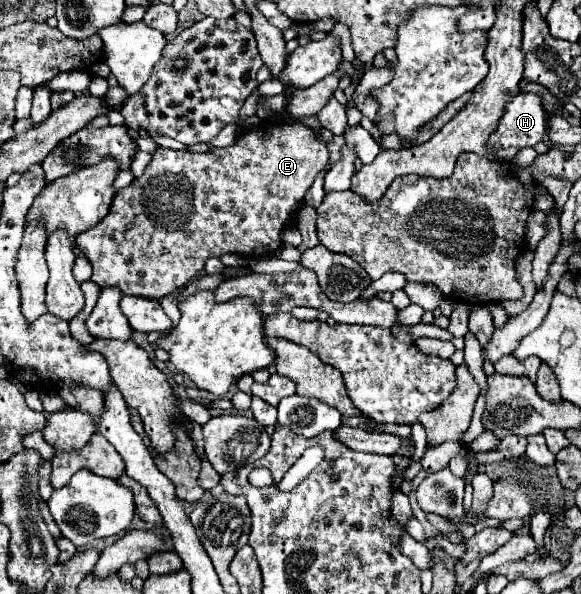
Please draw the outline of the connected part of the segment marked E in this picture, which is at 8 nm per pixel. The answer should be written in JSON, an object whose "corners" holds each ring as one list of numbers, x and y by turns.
{"corners":[[301,122,265,126,265,134,241,132,233,146,205,154,157,148,145,174,115,194,109,214,77,236,77,248,89,258,93,266,91,280,101,288,117,286,123,294,159,300,197,278,211,256,241,254,261,258,275,254,281,246,281,230,303,206,305,192,327,160,325,142]]}

